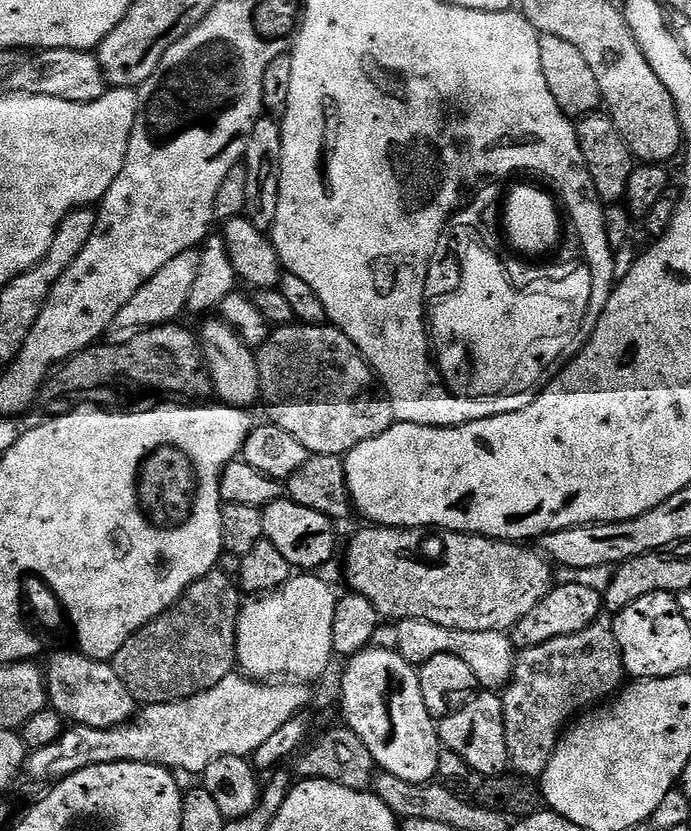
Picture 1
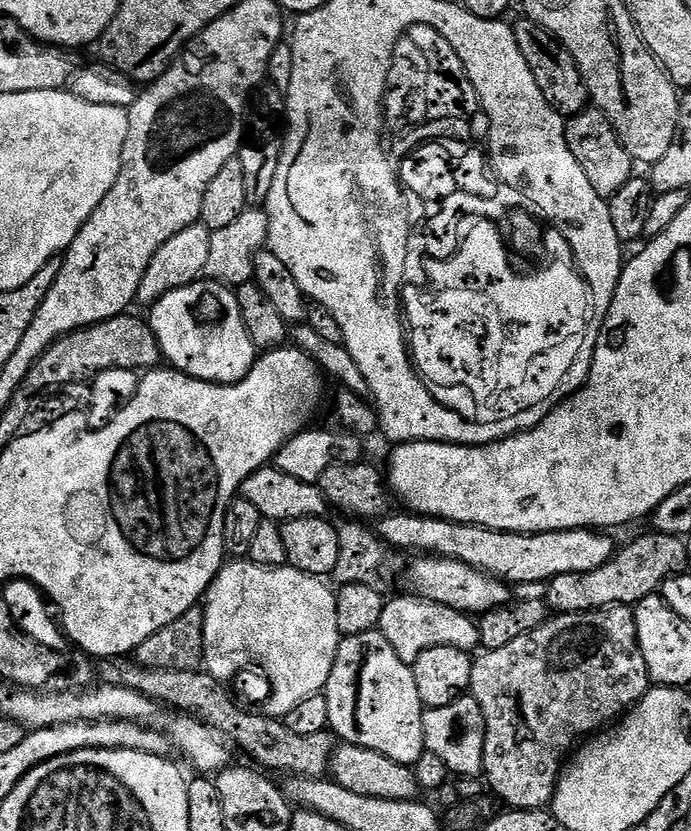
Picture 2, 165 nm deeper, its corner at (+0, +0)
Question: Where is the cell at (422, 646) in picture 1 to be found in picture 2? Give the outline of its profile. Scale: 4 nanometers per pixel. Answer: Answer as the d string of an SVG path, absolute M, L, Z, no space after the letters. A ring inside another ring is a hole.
M415 594L396 596L385 603L379 631L394 646L394 654L410 666L426 650L434 646L450 646L472 654L480 648L480 625L469 613L459 612L438 602L423 600Z

